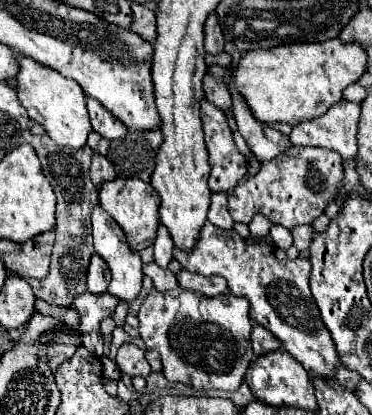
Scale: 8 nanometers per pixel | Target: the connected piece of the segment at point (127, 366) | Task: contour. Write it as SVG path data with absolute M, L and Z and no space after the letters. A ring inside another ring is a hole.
M123 343L119 347L119 353L117 353L115 361L117 361L119 369L129 377L135 377L135 375L147 377L151 373L151 367L145 359L145 353L133 343Z

